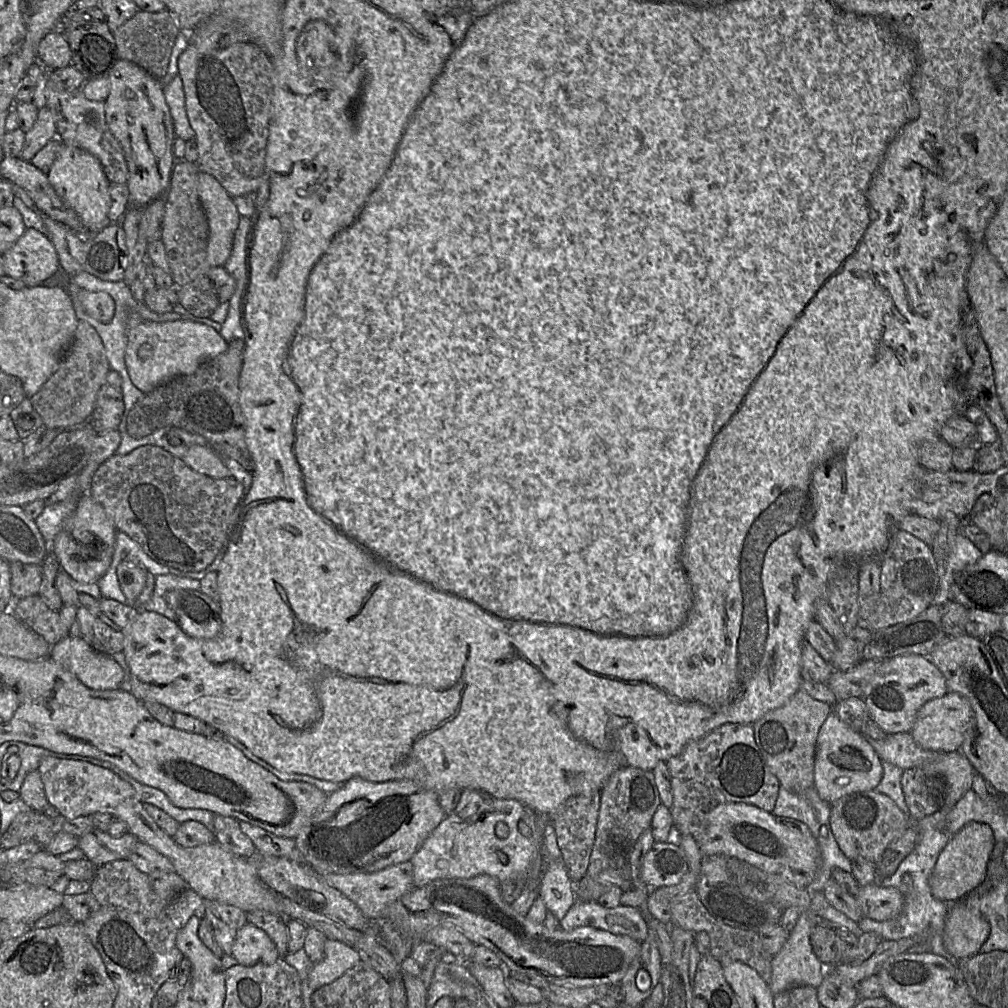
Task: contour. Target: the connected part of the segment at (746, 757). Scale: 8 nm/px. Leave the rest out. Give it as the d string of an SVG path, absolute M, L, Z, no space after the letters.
M725 723L689 742L678 755L666 761L671 775L671 816L681 835L689 834L699 844L710 812L723 803L743 802L772 812L780 782L769 769L758 747L751 724Z

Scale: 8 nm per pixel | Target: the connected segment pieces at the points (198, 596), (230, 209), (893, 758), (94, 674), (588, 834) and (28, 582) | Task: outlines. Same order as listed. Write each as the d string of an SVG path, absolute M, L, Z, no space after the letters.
M175 589L168 591L165 600L176 614L182 631L193 638L211 639L221 629L221 608L200 590Z
M207 173L199 174L198 195L209 226L207 260L211 267L223 267L232 253L241 215L232 197Z
M910 732L887 735L886 738L875 740L867 737L882 761L890 762L902 770L920 767L934 760L938 753L920 747Z
M67 635L51 647L50 657L74 674L84 685L94 690L119 689L124 678L122 667L112 656L95 651L81 637Z
M601 790L595 791L590 795L570 797L552 816L551 823L556 834L558 847L561 851L561 858L574 884L585 876L589 865L595 840L600 796Z
M12 562L9 567L13 601L39 594L42 582L41 565Z

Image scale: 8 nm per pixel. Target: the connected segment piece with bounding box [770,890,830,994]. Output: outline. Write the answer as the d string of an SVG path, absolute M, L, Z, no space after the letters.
M824 890L812 892L811 904L802 911L795 928L791 931L781 950L774 956L772 962L770 989L773 994L783 992L800 985L809 985L815 989L822 983L826 968L815 955L811 945L811 932L821 921L822 911L828 907Z

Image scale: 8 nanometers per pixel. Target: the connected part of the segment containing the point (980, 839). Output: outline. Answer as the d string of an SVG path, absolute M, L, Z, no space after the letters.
M972 821L965 824L952 836L937 858L929 877L932 895L946 904L953 904L977 890L987 878L987 865L995 843L992 829L986 823Z

